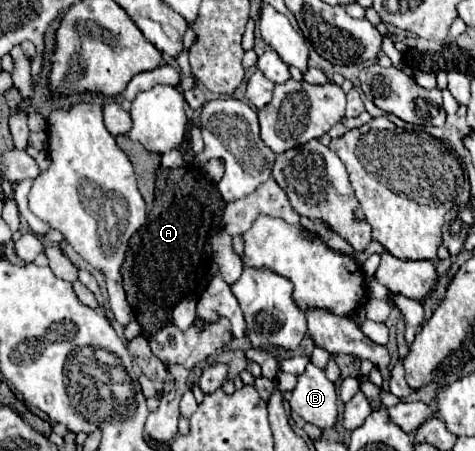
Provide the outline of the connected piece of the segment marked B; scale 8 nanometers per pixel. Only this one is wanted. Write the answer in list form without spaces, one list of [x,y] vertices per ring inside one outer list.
[[[308,363],[306,371],[298,375],[298,383],[290,397],[290,407],[304,421],[314,423],[320,429],[330,429],[336,423],[336,387],[326,377],[324,369]]]

